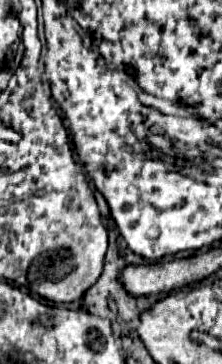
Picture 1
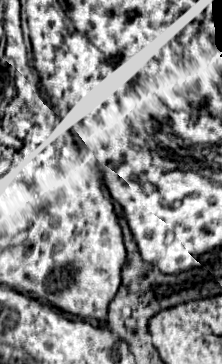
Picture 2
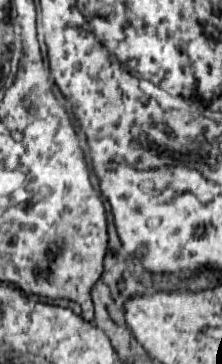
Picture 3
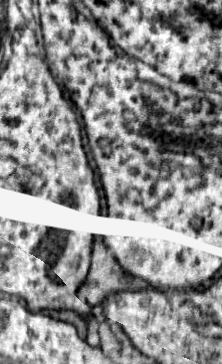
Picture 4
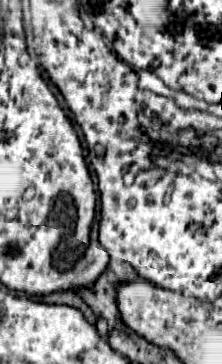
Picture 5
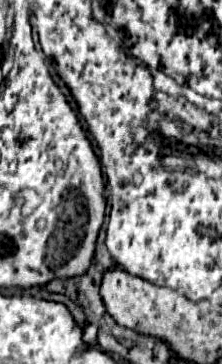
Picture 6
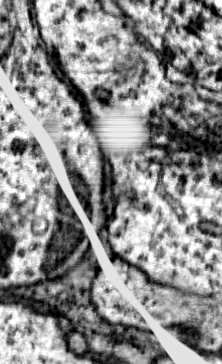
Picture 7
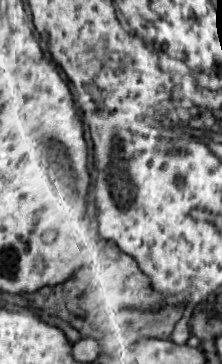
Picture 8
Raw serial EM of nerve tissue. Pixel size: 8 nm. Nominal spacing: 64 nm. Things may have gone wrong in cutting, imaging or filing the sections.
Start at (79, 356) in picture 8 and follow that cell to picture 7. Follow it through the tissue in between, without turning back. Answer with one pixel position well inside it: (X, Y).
(78, 345)

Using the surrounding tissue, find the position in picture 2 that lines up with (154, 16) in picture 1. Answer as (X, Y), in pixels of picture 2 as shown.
(141, 9)

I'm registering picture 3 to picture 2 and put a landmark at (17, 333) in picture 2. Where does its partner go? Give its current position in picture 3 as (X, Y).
(3, 325)

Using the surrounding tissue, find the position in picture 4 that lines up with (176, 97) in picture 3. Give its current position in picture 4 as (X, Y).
(171, 82)

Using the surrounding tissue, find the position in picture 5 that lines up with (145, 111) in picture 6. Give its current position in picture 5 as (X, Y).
(135, 108)

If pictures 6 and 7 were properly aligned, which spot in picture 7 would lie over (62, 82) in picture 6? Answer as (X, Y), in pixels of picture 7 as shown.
(65, 80)

